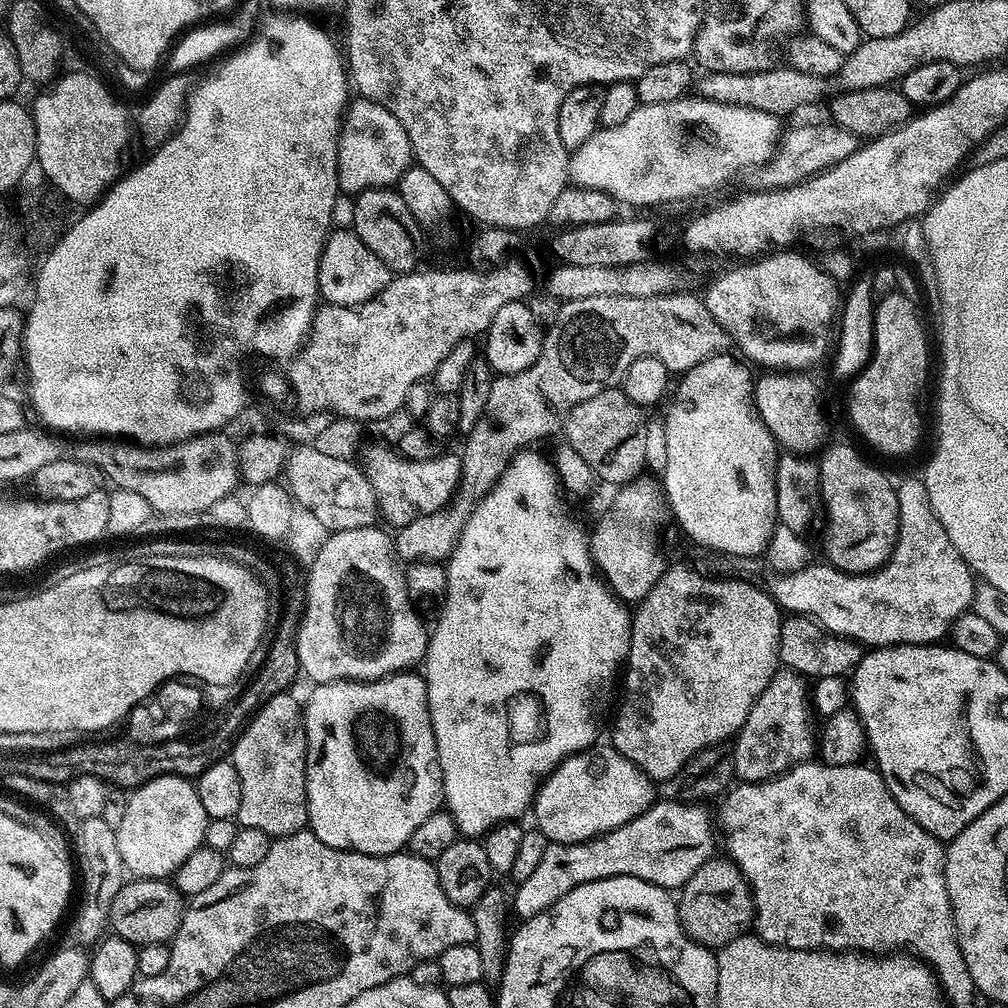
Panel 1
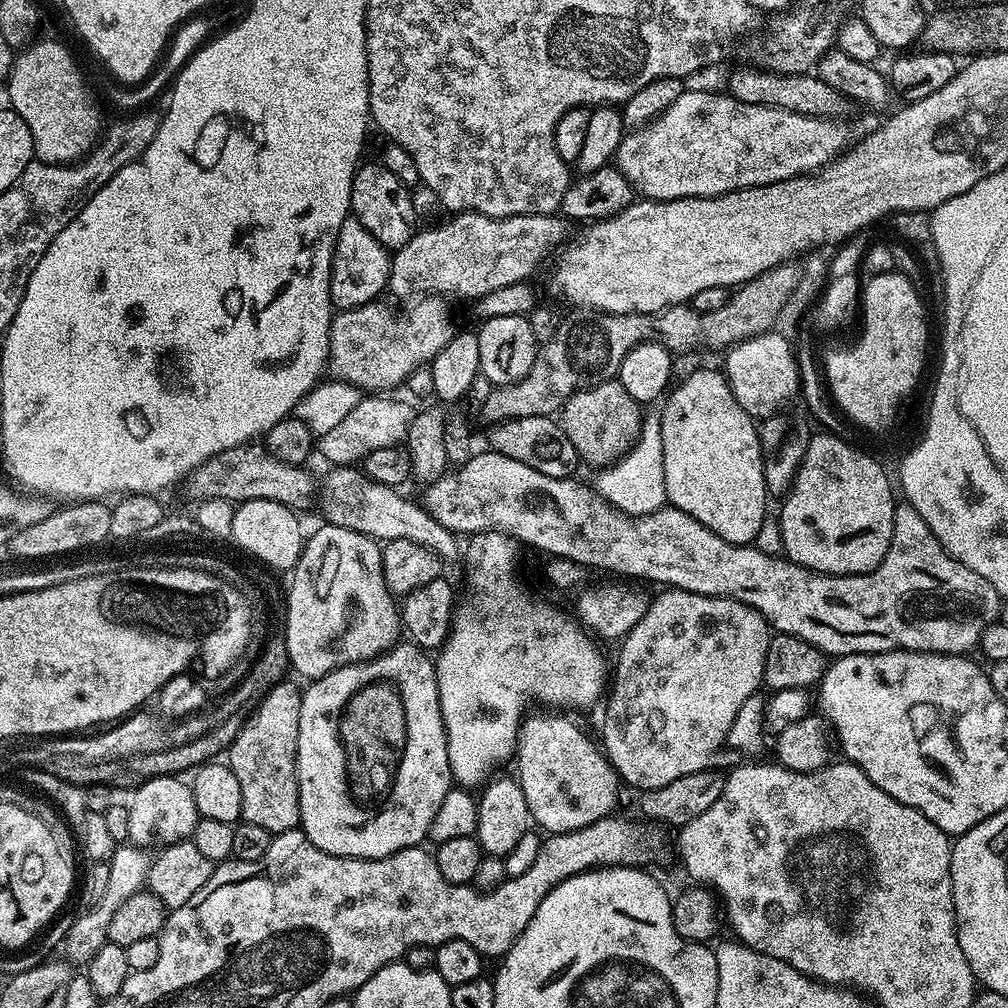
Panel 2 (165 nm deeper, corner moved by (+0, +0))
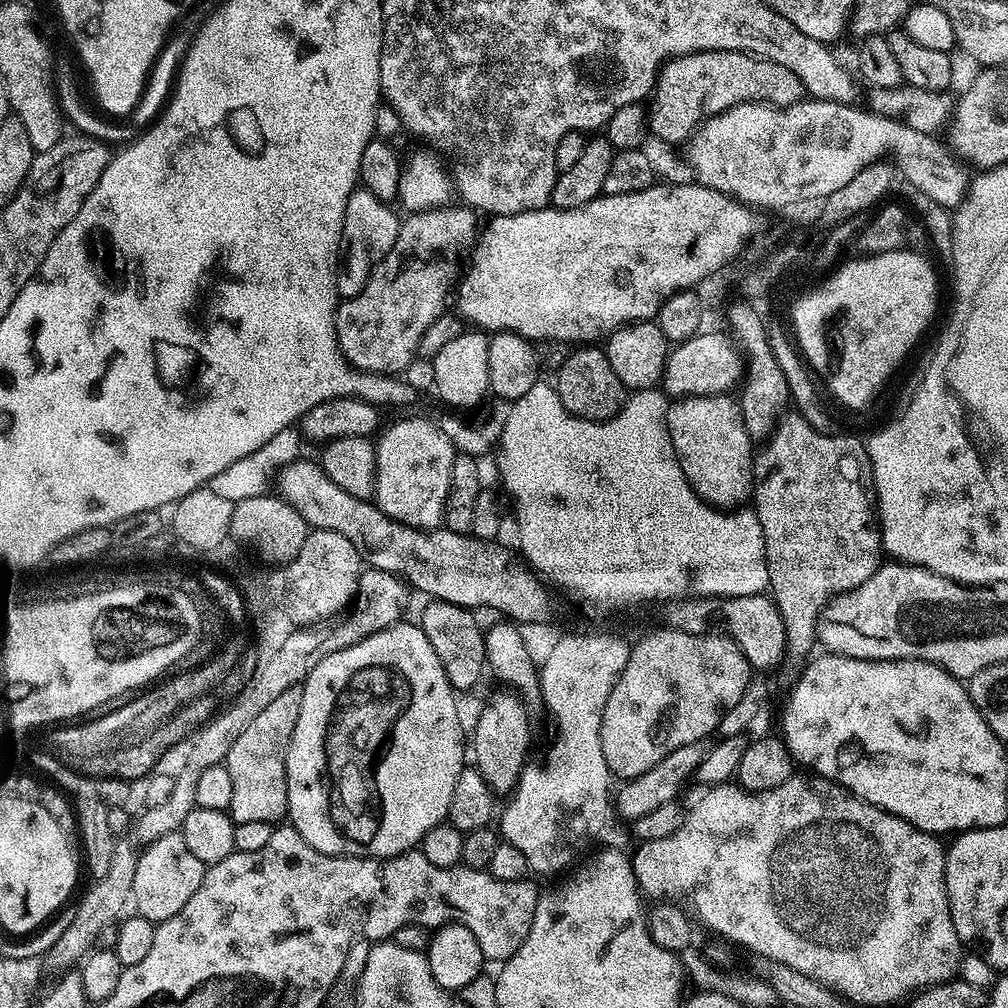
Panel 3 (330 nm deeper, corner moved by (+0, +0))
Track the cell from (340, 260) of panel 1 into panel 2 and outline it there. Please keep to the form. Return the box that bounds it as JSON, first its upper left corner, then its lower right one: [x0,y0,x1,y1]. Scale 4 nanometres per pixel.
[330,216,391,309]

